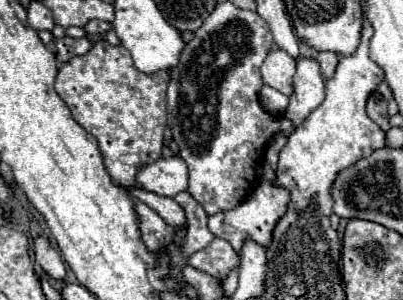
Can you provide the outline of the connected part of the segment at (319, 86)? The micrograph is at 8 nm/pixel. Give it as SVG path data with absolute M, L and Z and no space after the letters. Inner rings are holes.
M313 58L297 60L297 74L293 78L293 88L295 92L291 96L285 116L291 118L295 126L299 126L299 122L303 122L303 118L311 110L315 110L315 106L319 106L325 98L325 82L317 60Z

